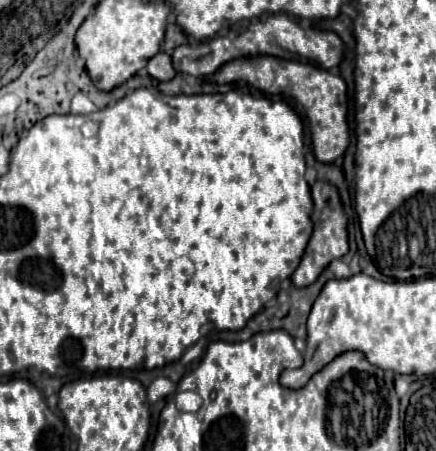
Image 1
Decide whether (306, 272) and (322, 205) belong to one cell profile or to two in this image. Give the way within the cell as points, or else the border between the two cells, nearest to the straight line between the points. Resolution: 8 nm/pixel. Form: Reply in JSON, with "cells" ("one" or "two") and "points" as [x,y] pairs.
{"cells":"one","points":[[312,246]]}

